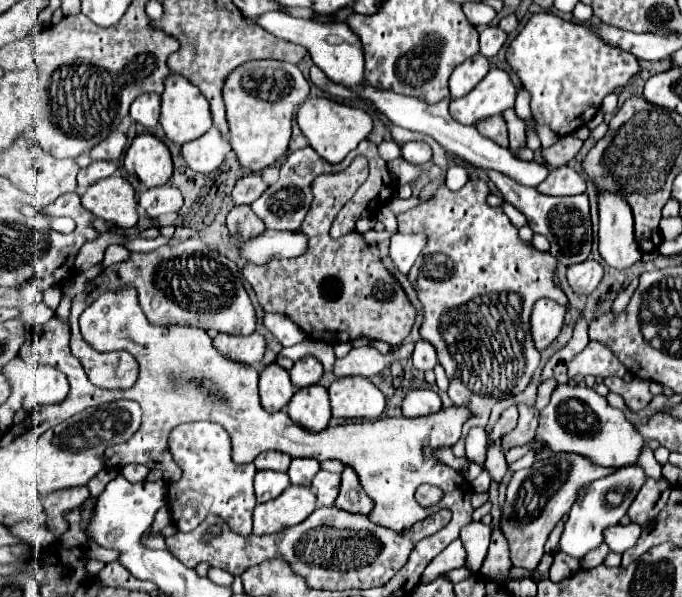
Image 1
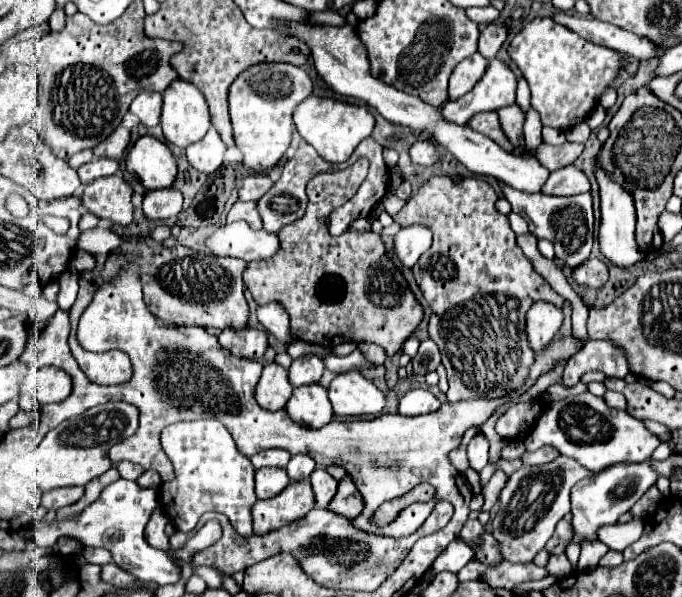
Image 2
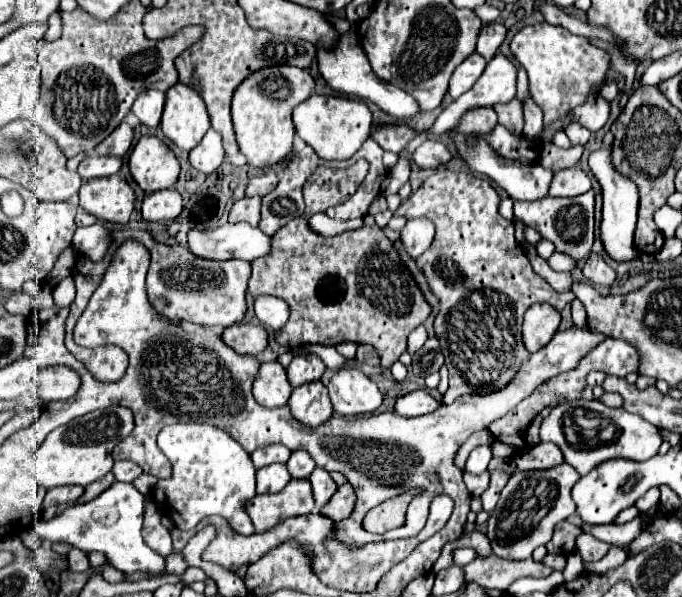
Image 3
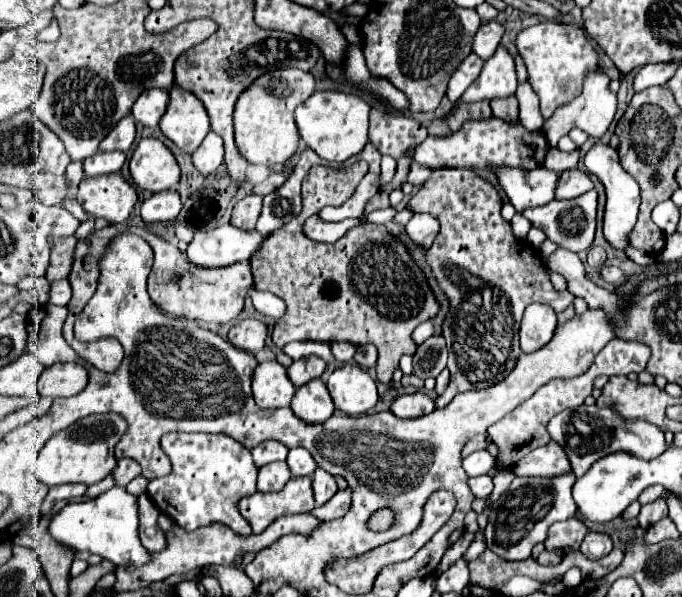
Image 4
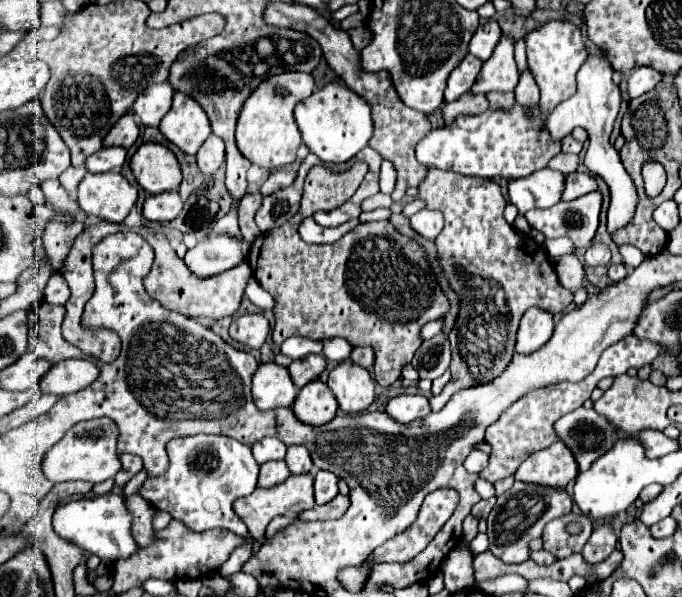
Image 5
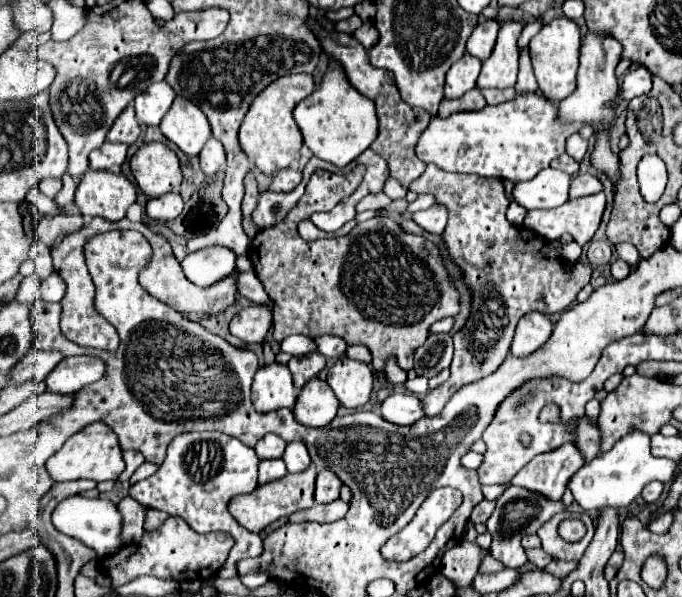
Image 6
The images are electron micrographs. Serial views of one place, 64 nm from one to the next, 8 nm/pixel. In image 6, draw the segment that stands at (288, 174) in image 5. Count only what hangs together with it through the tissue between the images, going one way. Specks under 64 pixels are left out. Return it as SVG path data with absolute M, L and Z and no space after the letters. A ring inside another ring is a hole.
M286 168L282 172L278 172L270 184L272 192L290 192L292 188L296 188L296 184L300 184L302 180L302 172L300 170L292 170Z

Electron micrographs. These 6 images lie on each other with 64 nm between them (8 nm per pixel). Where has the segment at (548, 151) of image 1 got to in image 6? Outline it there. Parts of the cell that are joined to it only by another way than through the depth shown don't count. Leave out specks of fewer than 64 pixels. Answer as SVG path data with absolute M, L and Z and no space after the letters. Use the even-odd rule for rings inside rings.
M562 154L560 158L556 158L550 166L552 166L552 168L560 168L562 172L566 172L566 174L570 174L570 176L574 176L574 174L578 172L578 162L576 162L574 158L570 158L568 154Z

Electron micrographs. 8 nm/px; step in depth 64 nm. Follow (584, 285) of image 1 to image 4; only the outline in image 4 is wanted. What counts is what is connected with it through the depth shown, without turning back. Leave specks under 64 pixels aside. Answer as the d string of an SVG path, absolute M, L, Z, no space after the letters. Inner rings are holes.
M606 266L606 268L602 268L600 276L602 276L602 280L606 280L610 284L620 284L624 278L624 272L618 266Z

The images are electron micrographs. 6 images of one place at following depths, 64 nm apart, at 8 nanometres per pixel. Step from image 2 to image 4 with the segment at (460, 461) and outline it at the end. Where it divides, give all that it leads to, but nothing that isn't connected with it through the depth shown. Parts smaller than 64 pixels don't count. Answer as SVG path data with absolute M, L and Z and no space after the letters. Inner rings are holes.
M480 434L480 436L472 438L472 440L470 440L470 442L464 446L464 458L466 458L468 454L476 452L476 450L482 450L482 448L486 448L486 444L488 444L488 440L486 440L486 436L484 436L484 434Z

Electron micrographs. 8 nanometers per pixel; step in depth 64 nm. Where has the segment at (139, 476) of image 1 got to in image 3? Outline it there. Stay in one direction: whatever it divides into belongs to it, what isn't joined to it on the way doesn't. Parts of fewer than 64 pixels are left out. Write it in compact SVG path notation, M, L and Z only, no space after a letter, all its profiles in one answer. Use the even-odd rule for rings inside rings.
M118 460L114 464L112 472L118 482L134 482L134 478L138 478L142 474L142 468L130 460Z

